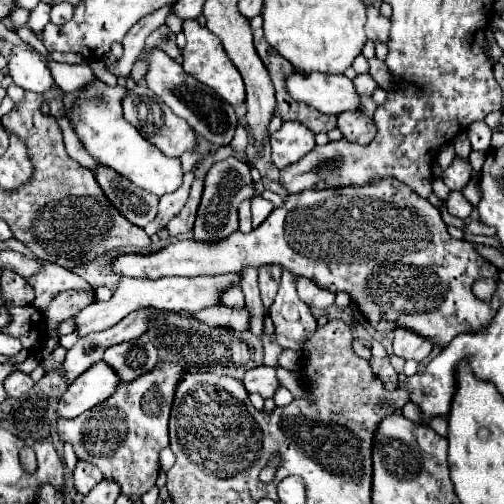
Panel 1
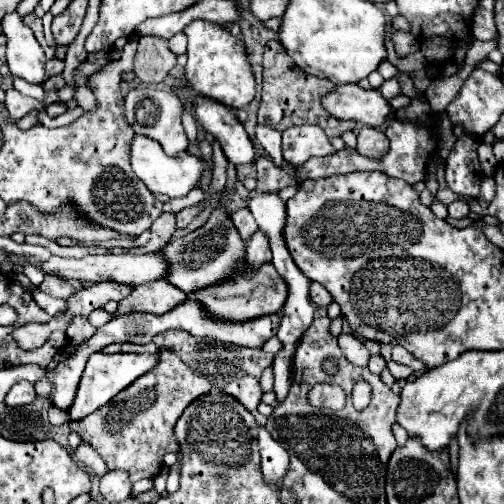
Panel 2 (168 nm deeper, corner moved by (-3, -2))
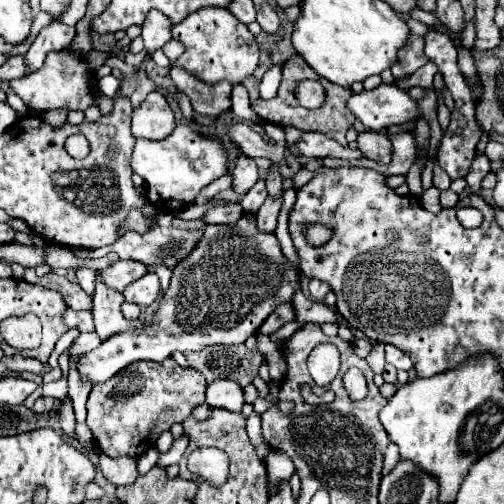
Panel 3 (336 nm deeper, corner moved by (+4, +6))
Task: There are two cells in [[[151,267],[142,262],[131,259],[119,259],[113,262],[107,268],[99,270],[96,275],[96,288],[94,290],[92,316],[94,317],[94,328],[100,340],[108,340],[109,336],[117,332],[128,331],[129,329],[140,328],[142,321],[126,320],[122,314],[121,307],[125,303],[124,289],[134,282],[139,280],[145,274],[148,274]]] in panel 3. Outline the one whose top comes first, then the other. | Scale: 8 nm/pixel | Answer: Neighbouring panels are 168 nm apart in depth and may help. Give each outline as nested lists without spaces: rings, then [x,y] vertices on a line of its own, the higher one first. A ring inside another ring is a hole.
[[[119,259],[104,270],[99,270],[97,274],[102,277],[102,283],[106,286],[113,288],[114,291],[123,292],[131,282],[148,274],[150,269],[147,264],[136,260]]]
[[[96,275],[96,288],[94,290],[92,316],[94,328],[100,340],[108,340],[109,336],[117,332],[140,328],[142,321],[126,320],[121,307],[125,303],[124,293],[114,291],[102,283],[102,277]]]

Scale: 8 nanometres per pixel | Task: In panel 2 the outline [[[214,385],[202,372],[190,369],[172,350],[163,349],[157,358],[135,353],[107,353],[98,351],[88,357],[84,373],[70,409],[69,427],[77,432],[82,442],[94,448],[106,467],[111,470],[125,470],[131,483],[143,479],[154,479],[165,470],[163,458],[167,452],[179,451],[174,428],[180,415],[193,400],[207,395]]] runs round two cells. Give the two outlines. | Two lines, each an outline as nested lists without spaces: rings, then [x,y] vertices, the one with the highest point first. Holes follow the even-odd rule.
[[[163,349],[152,371],[134,380],[108,404],[83,420],[70,421],[69,427],[71,432],[79,434],[82,442],[94,448],[109,471],[125,470],[131,483],[154,479],[165,470],[163,458],[166,453],[179,451],[174,435],[176,421],[188,404],[207,395],[213,387],[206,374],[190,369],[175,352]]]
[[[98,351],[92,354],[88,357],[88,363],[84,367],[84,373],[82,373],[72,405],[67,410],[70,420],[83,420],[91,412],[108,404],[118,392],[124,391],[124,388],[130,386],[134,380],[140,379],[140,376],[152,371],[157,361],[158,358],[155,356],[135,353],[104,354],[104,352]]]

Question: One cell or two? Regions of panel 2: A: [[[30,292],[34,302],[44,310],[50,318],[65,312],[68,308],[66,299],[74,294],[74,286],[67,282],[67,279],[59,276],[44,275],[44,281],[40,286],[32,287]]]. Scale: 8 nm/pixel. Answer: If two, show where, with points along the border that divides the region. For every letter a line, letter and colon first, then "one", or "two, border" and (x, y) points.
A: two, border (37, 287), (52, 297), (60, 297), (65, 300)

